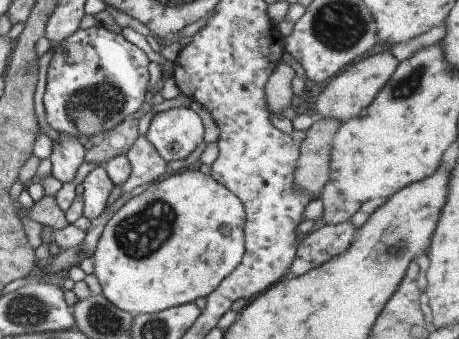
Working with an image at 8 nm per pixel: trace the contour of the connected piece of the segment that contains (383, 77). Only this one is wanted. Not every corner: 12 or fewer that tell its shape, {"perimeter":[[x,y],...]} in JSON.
{"perimeter":[[391,51],[355,61],[315,103],[315,119],[347,123],[389,81]]}

